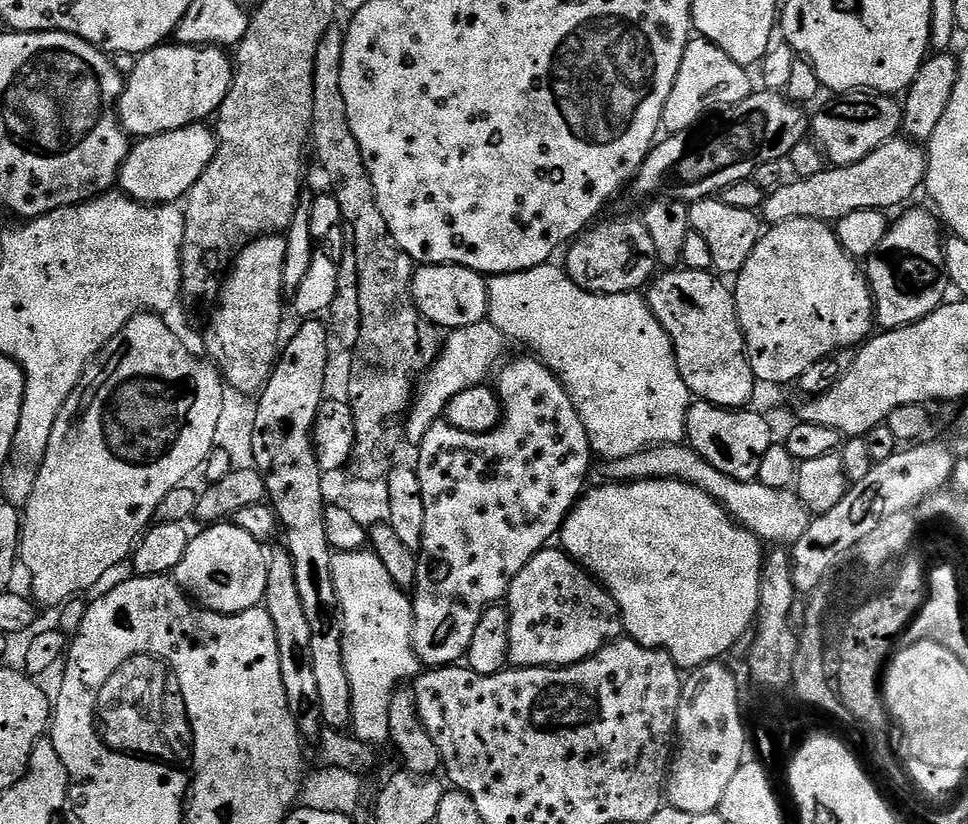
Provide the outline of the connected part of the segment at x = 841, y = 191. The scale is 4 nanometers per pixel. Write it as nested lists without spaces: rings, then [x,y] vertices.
[[[908,138],[887,140],[858,162],[828,166],[823,172],[803,178],[792,178],[789,184],[784,182],[771,189],[764,197],[763,219],[768,221],[772,216],[781,216],[783,220],[810,218],[835,222],[846,214],[863,208],[899,209],[909,203],[907,200],[916,191],[921,191],[925,163],[926,152],[919,143]]]

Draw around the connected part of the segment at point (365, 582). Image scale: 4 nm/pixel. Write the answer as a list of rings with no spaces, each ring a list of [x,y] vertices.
[[[371,550],[336,552],[332,573],[342,634],[342,662],[350,680],[350,732],[362,742],[380,746],[390,737],[390,702],[399,685],[396,683],[407,676],[415,677],[418,672],[412,648],[412,601]]]

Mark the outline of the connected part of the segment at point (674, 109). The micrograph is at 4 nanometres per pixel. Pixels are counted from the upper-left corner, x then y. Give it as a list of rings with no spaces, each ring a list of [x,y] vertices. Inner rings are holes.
[[[703,38],[689,39],[686,50],[682,54],[682,66],[678,66],[678,78],[674,78],[674,90],[670,90],[670,98],[666,98],[662,121],[663,131],[668,134],[685,132],[687,128],[695,128],[696,123],[705,119],[709,113],[715,114],[721,108],[729,108],[742,102],[754,91],[754,85],[748,75],[750,75],[749,69],[734,62],[734,58],[727,56],[721,48],[714,46],[710,41]]]

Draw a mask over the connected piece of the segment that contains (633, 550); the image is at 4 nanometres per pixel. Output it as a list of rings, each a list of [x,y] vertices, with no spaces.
[[[633,480],[631,482],[604,482],[601,488],[589,487],[576,502],[576,507],[564,519],[564,527],[558,533],[563,551],[579,562],[611,596],[620,609],[620,618],[624,622],[624,632],[647,648],[659,648],[670,654],[670,658],[681,670],[691,670],[702,664],[711,664],[721,659],[723,652],[731,650],[739,642],[740,635],[749,631],[760,608],[760,567],[764,564],[765,545],[750,530],[733,520],[732,515],[710,494],[698,490],[698,486],[681,480]]]

